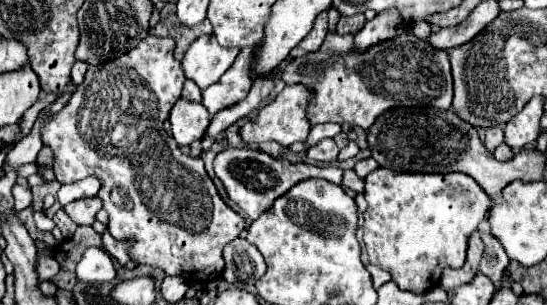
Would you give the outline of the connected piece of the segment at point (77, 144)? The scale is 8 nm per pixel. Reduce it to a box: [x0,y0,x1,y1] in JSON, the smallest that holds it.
[42,34,246,284]

